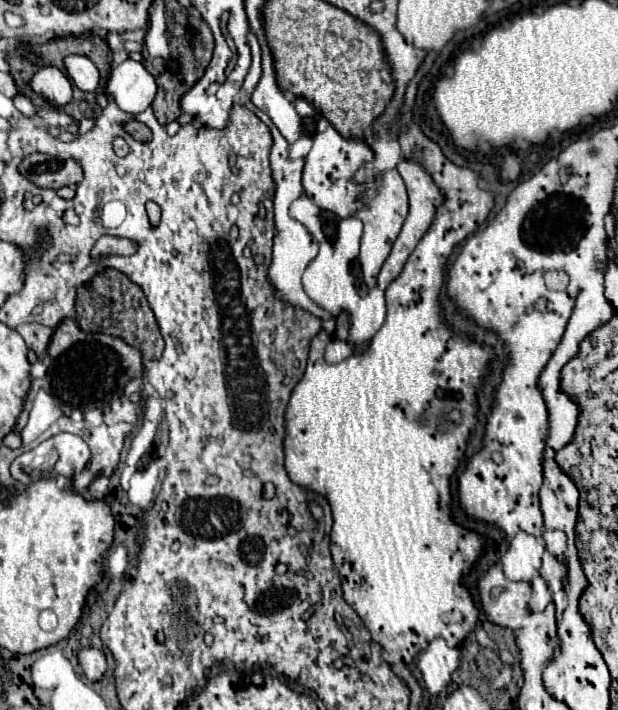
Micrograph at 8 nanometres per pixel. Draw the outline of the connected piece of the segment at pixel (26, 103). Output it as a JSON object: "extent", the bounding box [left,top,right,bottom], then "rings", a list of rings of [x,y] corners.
{"extent":[13,95,37,115],"rings":[[[15,95],[15,97],[13,97],[13,105],[15,105],[21,113],[27,113],[27,115],[33,115],[35,109],[37,109],[37,107],[35,107],[27,97],[23,97],[23,95]]]}

